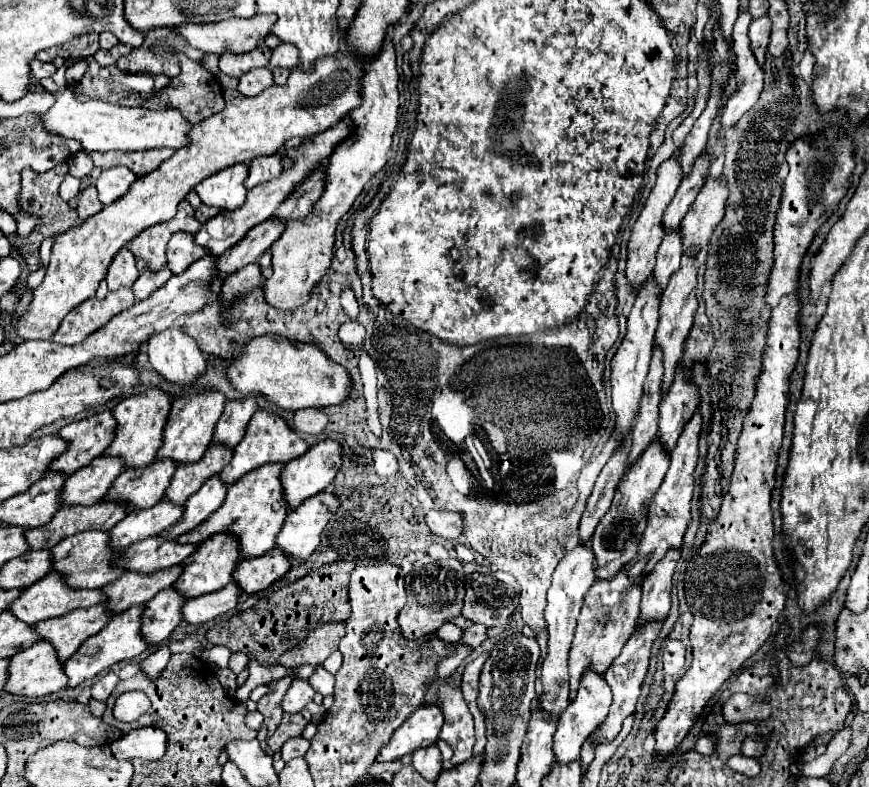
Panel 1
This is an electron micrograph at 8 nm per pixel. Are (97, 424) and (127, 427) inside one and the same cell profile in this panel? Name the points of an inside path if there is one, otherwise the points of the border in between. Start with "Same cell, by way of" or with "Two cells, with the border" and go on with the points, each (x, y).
Two cells, with the border (104, 455), (104, 451), (107, 449), (107, 446), (110, 446), (110, 443), (114, 441), (115, 437), (116, 422), (112, 411)

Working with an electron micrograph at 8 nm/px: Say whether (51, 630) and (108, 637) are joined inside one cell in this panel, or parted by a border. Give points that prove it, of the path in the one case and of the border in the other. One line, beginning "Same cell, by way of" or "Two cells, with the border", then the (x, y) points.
Two cells, with the border (64, 662), (78, 651), (80, 645), (86, 639), (96, 635), (96, 633), (100, 633), (108, 625), (110, 619), (116, 615)

